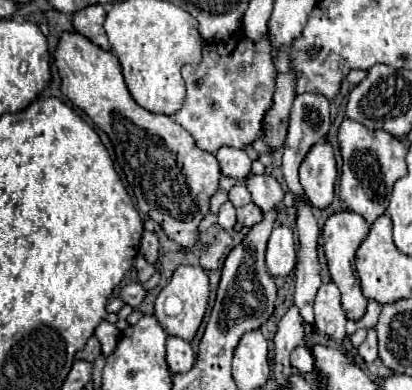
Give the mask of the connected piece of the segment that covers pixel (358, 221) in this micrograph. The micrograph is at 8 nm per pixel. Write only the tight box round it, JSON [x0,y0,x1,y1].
[323,211,369,321]

